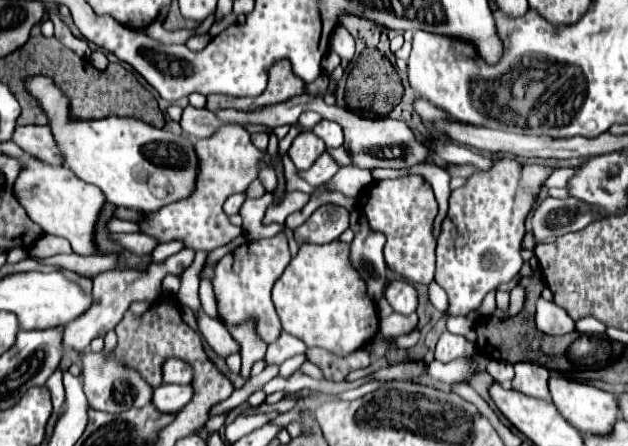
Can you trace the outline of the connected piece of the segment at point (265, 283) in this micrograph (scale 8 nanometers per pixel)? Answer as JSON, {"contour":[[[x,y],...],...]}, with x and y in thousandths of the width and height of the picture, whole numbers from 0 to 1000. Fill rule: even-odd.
{"contour":[[[441,522],[428,536],[393,540],[358,576],[352,576],[339,617],[339,652],[346,670],[346,706],[355,729],[377,733],[393,720],[406,720],[409,751],[419,769],[428,774],[441,765],[441,756],[447,751],[447,720],[435,693],[432,643],[460,594],[460,581],[463,572],[454,522]]]}

